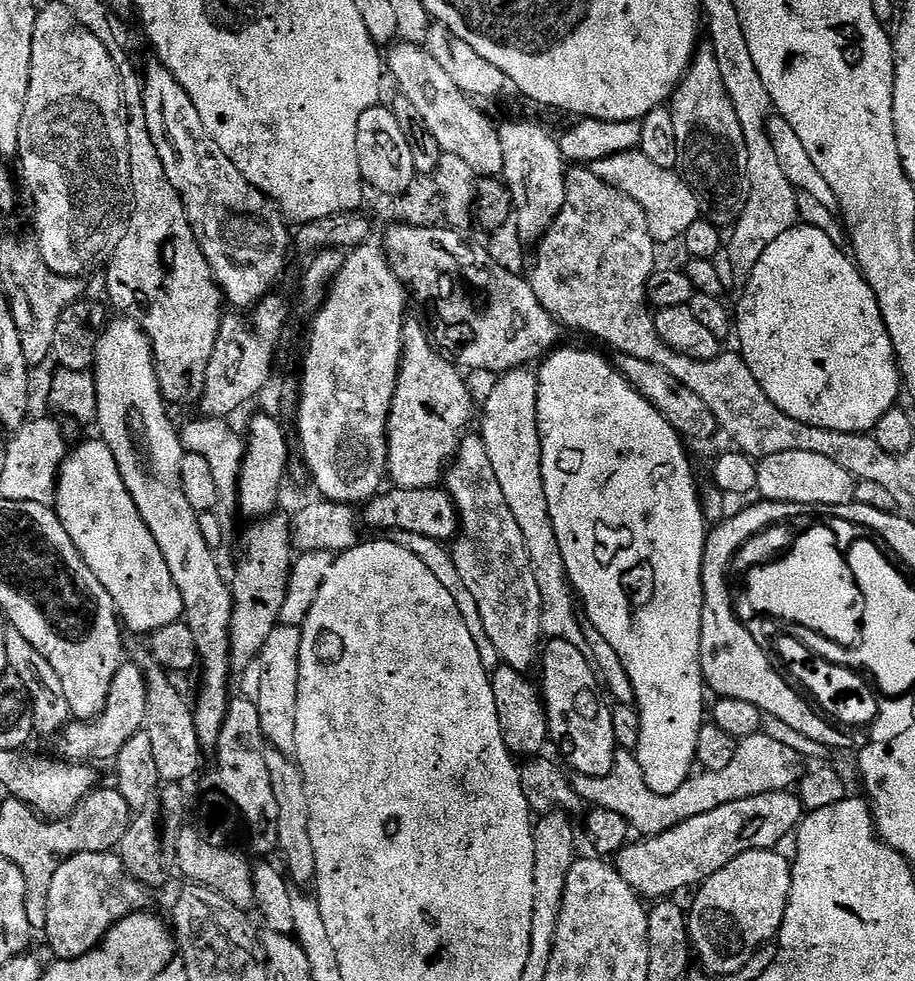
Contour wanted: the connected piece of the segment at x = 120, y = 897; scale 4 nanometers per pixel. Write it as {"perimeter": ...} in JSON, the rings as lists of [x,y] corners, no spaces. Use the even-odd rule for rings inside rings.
{"perimeter":[[[115,851],[80,852],[68,860],[63,860],[54,874],[54,882],[50,882],[48,895],[46,932],[47,935],[52,935],[53,957],[56,960],[73,960],[94,950],[120,920],[149,907],[148,892],[149,889],[145,885],[139,884],[131,876]]]}

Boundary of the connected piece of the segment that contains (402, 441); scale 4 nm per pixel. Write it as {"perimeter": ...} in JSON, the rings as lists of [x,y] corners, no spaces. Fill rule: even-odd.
{"perimeter":[[[409,319],[405,323],[400,378],[396,382],[396,397],[392,400],[392,413],[388,419],[388,471],[391,483],[397,488],[406,490],[434,488],[445,479],[469,431],[468,423],[472,420],[472,396],[468,393],[463,378],[460,377],[461,369],[447,355],[439,356],[436,353],[437,345],[430,336],[429,340],[418,321]]]}

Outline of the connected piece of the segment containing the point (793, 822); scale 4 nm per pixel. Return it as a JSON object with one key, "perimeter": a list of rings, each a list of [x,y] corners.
{"perimeter":[[[795,791],[767,792],[754,798],[742,798],[718,806],[706,814],[698,814],[677,828],[647,837],[635,848],[629,846],[615,857],[614,866],[641,897],[652,902],[672,898],[683,888],[689,890],[709,880],[718,870],[730,866],[738,854],[767,852],[780,846],[784,839],[799,829],[806,809]]]}

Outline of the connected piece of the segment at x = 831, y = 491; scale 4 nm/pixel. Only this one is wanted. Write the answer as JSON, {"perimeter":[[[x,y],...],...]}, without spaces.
{"perimeter":[[[786,450],[786,454],[770,454],[756,464],[758,492],[764,500],[787,504],[828,504],[842,506],[856,499],[857,479],[842,470],[838,462],[822,458],[822,454],[806,454],[806,450]]]}

